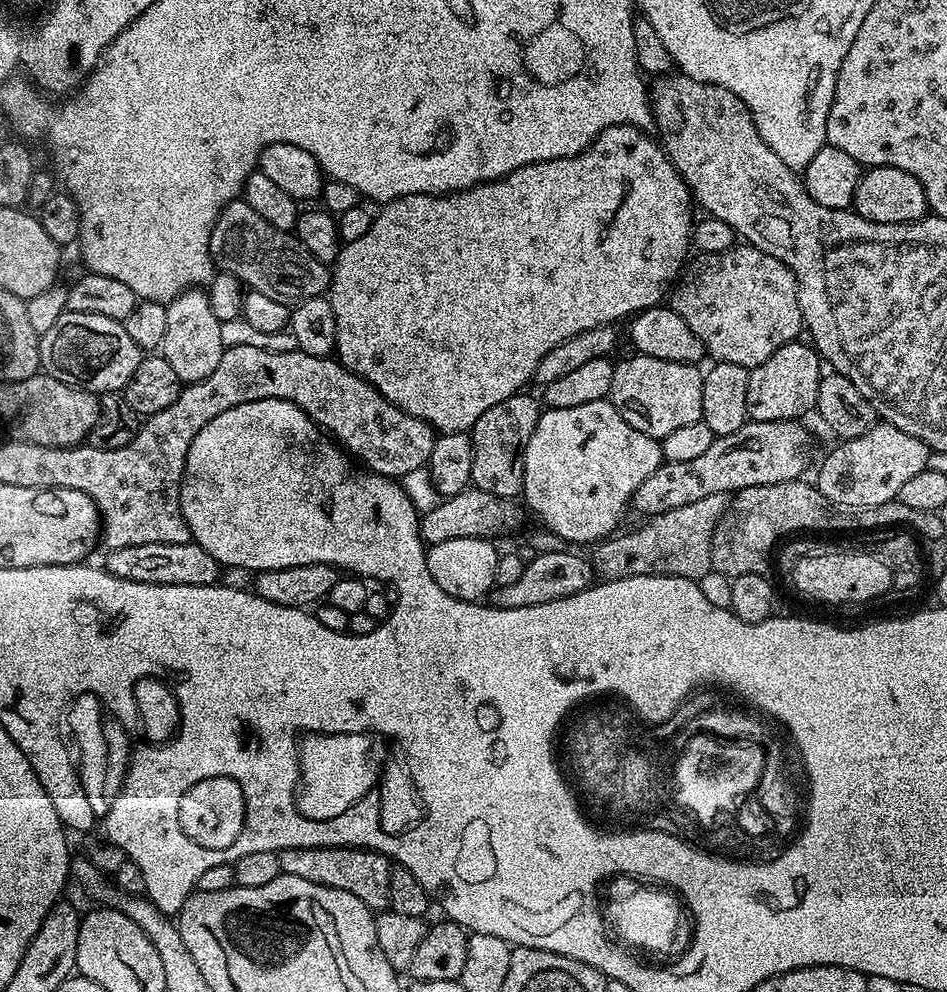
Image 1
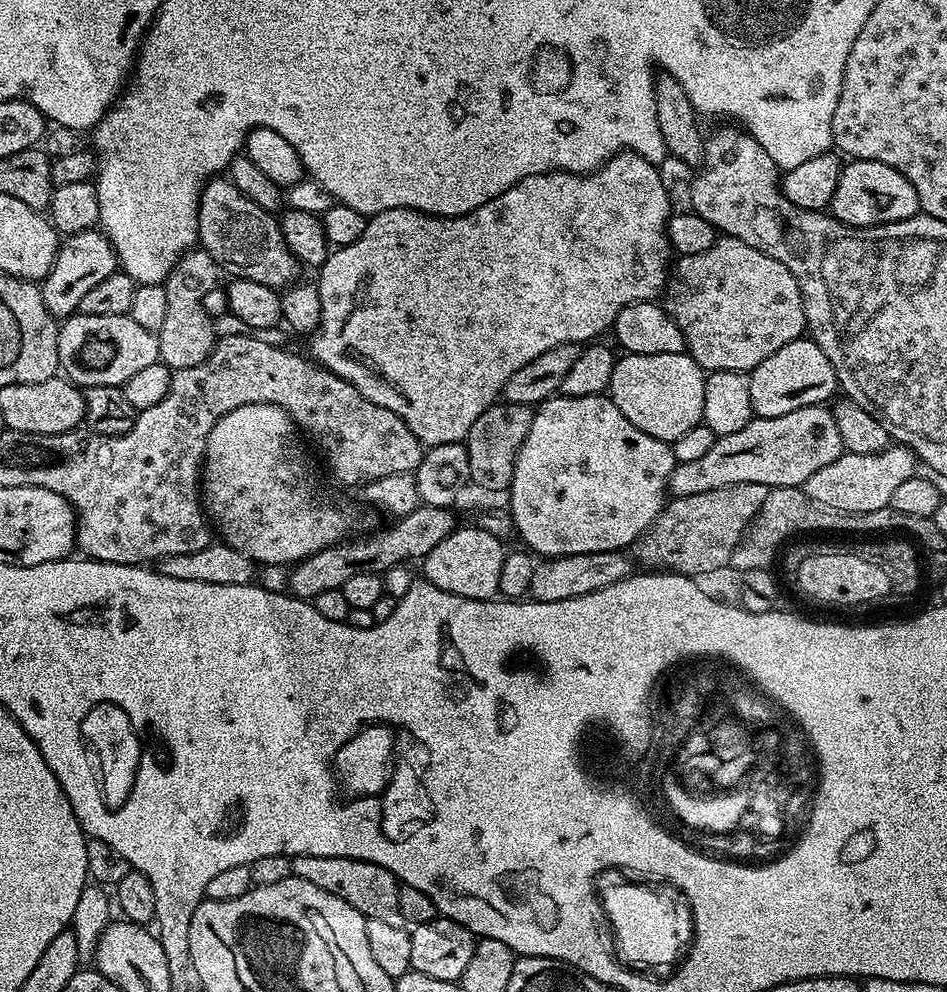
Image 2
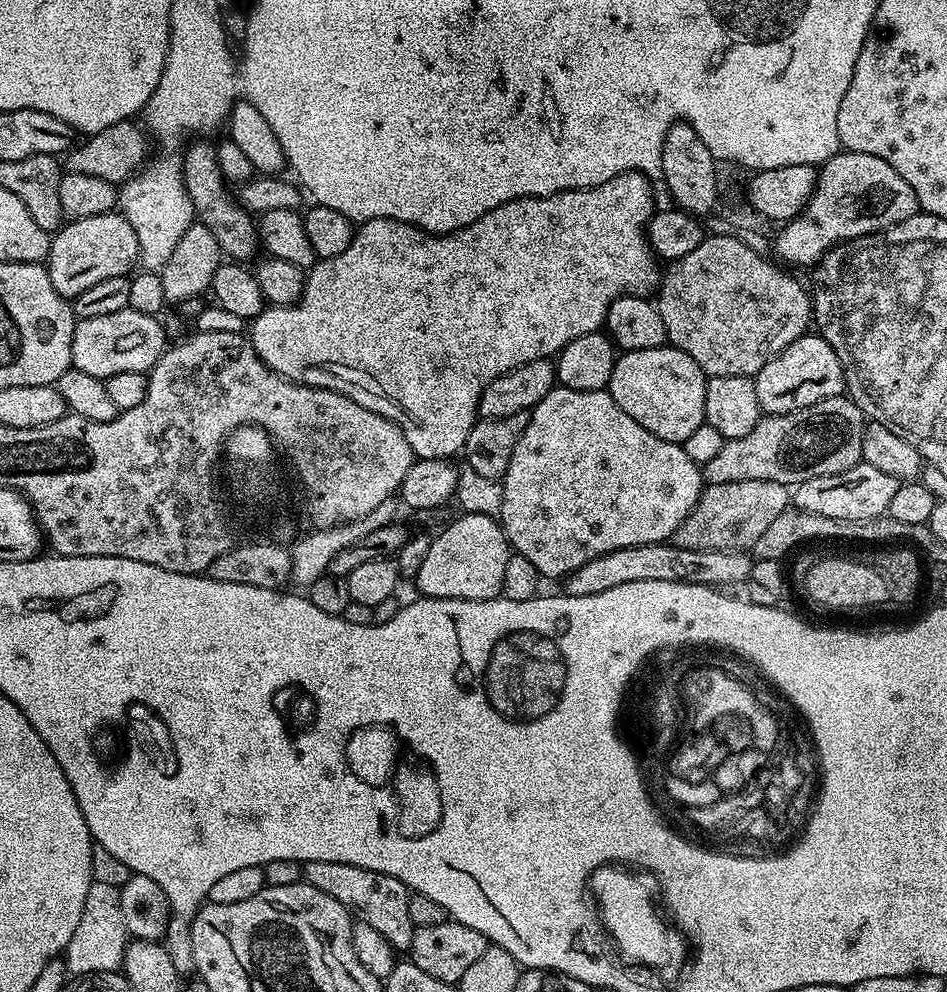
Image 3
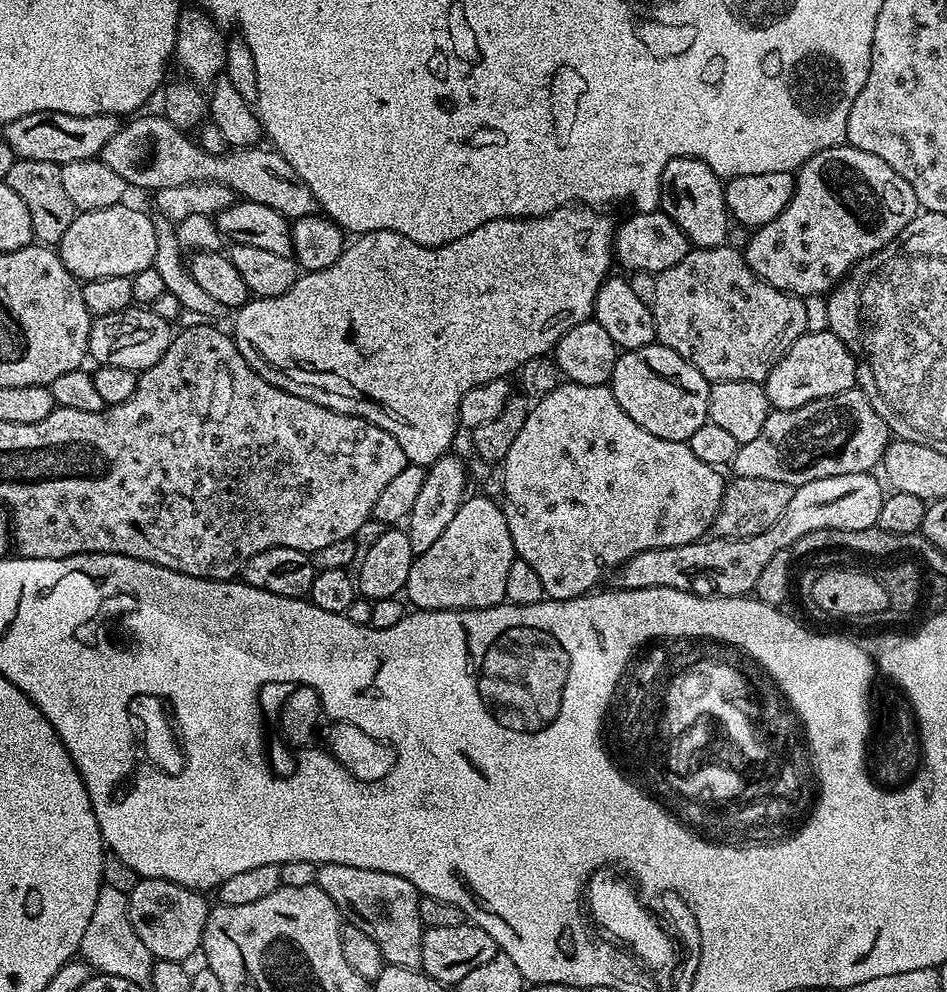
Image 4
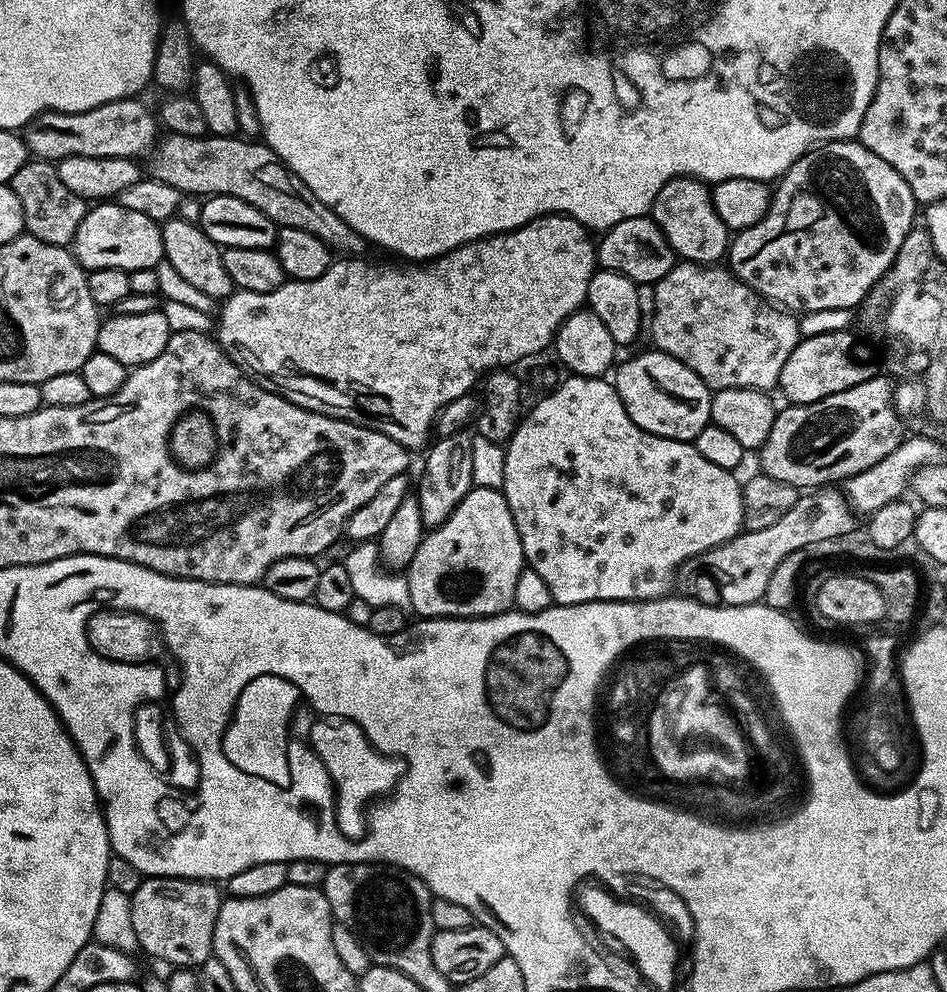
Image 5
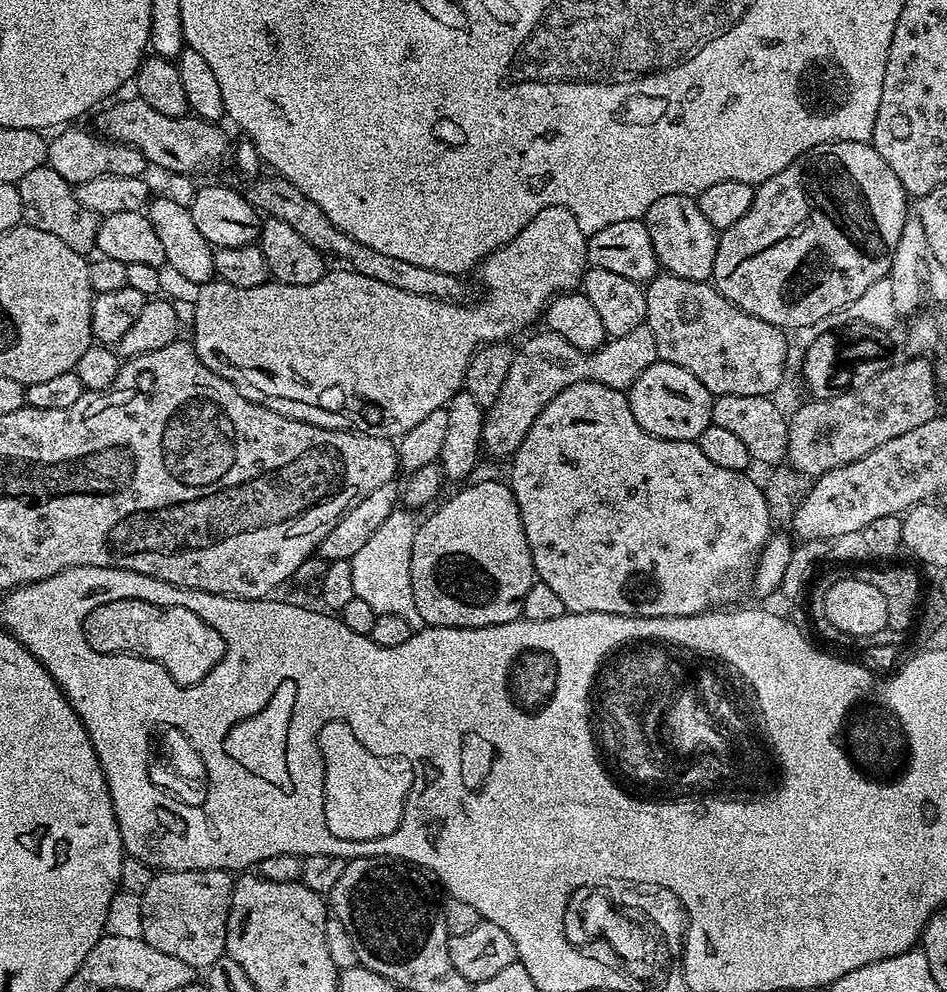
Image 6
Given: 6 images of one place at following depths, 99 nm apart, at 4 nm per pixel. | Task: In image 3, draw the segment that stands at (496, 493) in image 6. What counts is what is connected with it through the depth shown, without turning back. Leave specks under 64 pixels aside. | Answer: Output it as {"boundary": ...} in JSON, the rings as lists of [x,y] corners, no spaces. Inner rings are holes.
{"boundary":[[[468,513],[458,515],[453,524],[448,524],[440,533],[432,536],[430,550],[422,561],[422,570],[414,578],[420,587],[419,595],[430,598],[458,598],[459,600],[494,600],[502,593],[502,578],[510,555],[510,545],[499,519],[486,514]]]}

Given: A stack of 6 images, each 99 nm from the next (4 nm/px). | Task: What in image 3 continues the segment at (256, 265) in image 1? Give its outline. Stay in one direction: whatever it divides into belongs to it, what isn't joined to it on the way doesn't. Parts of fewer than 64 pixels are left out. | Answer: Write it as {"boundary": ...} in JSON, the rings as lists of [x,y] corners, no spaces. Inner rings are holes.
{"boundary":[[[195,139],[183,149],[181,172],[188,197],[199,223],[214,234],[222,252],[235,261],[246,262],[255,254],[256,248],[258,252],[260,246],[257,223],[251,213],[245,211],[233,197],[230,198],[225,178],[217,164],[215,145],[204,140],[207,139]]]}

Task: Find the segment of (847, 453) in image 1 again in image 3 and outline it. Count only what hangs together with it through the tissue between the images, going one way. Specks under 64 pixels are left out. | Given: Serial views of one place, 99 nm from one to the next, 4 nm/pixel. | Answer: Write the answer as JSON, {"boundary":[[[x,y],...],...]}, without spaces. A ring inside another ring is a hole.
{"boundary":[[[861,462],[850,470],[842,470],[842,474],[815,476],[795,485],[790,500],[801,512],[822,514],[826,518],[839,520],[869,520],[887,513],[890,501],[894,498],[894,490],[898,490],[900,483],[896,477]]]}

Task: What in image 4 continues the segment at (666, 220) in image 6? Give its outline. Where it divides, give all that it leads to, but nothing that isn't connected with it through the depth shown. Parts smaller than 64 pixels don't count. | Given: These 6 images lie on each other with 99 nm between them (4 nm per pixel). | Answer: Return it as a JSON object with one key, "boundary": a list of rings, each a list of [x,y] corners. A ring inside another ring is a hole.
{"boundary":[[[679,156],[666,166],[660,175],[660,207],[686,234],[692,248],[718,248],[728,236],[730,217],[724,201],[725,181],[716,175],[704,160],[695,160],[689,156]]]}

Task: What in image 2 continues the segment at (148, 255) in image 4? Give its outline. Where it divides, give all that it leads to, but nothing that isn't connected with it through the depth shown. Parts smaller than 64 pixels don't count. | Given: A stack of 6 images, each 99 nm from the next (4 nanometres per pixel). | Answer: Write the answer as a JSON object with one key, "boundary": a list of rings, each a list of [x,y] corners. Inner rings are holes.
{"boundary":[[[93,230],[65,236],[59,241],[51,270],[40,284],[42,302],[46,302],[46,310],[50,310],[52,316],[67,318],[79,309],[82,297],[93,286],[98,286],[98,282],[110,278],[117,270],[116,253],[103,232]]]}

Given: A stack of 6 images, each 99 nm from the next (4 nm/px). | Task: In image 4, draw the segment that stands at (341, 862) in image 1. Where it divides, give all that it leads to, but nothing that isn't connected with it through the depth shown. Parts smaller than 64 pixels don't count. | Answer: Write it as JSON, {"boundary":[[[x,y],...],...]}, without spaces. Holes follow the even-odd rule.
{"boundary":[[[322,864],[316,870],[316,885],[334,902],[341,917],[351,927],[362,930],[374,938],[378,950],[382,950],[385,964],[403,968],[420,968],[422,962],[422,938],[425,926],[419,917],[420,891],[398,874],[386,874],[382,870],[366,870],[362,866]]]}

